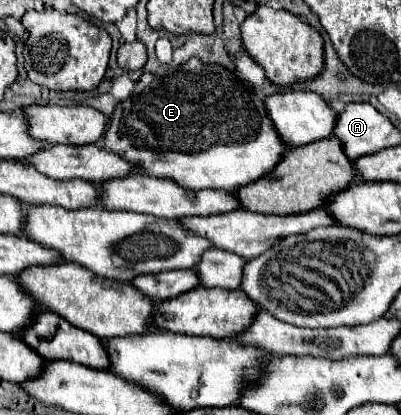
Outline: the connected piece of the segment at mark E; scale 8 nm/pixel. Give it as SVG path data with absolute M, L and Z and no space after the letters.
M191 58L167 76L143 74L135 84L133 94L119 102L109 116L101 142L107 152L119 154L127 162L135 162L135 168L147 176L173 180L181 188L193 192L209 188L235 192L239 186L255 182L261 174L271 172L285 152L283 142L267 118L263 106L265 96L265 90L249 86L223 66L203 64L201 60Z

